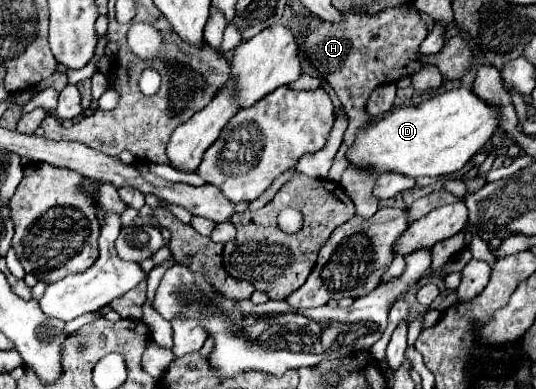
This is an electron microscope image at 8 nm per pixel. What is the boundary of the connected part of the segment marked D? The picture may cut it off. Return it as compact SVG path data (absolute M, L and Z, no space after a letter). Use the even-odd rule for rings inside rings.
M466 87L450 89L432 99L422 101L416 107L398 107L386 113L382 119L376 119L370 127L358 133L356 143L348 151L348 159L352 165L372 167L378 175L384 171L396 171L408 177L422 177L422 175L448 175L460 171L472 155L484 149L484 145L492 139L494 133L500 131L500 107L492 107L482 101L478 95L468 91Z

